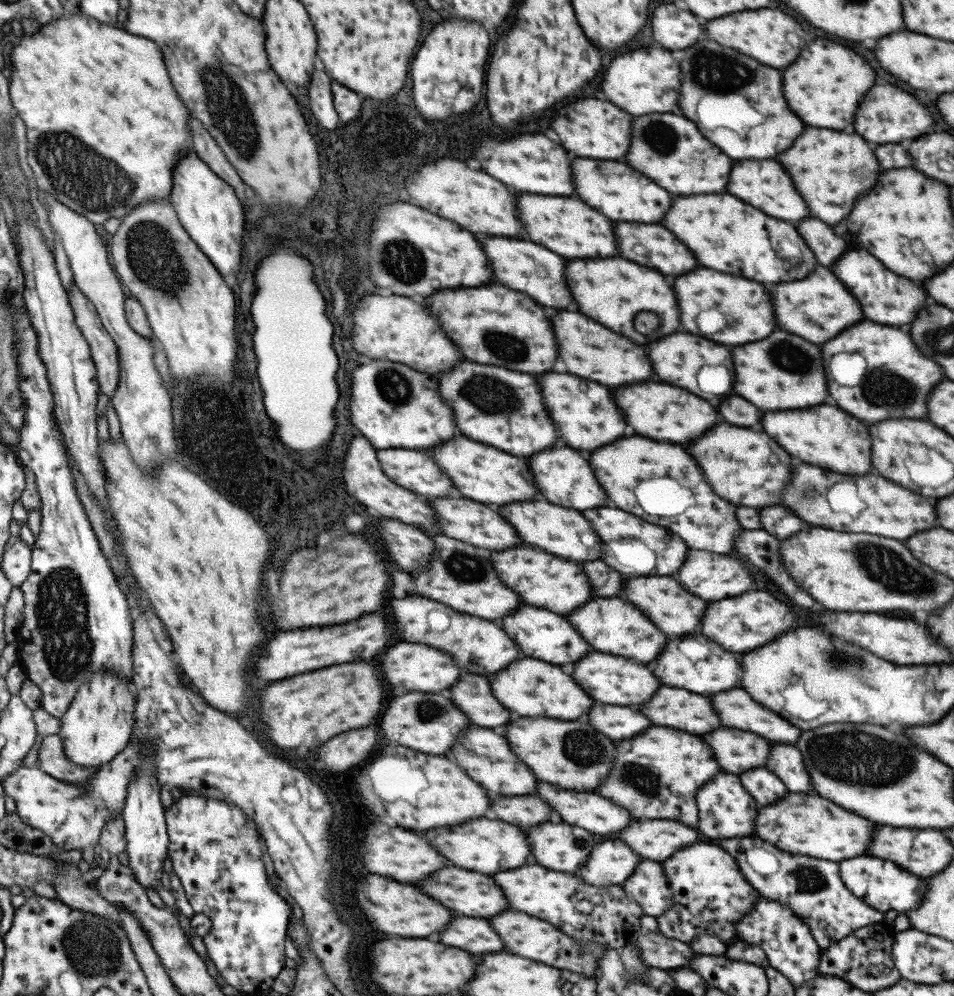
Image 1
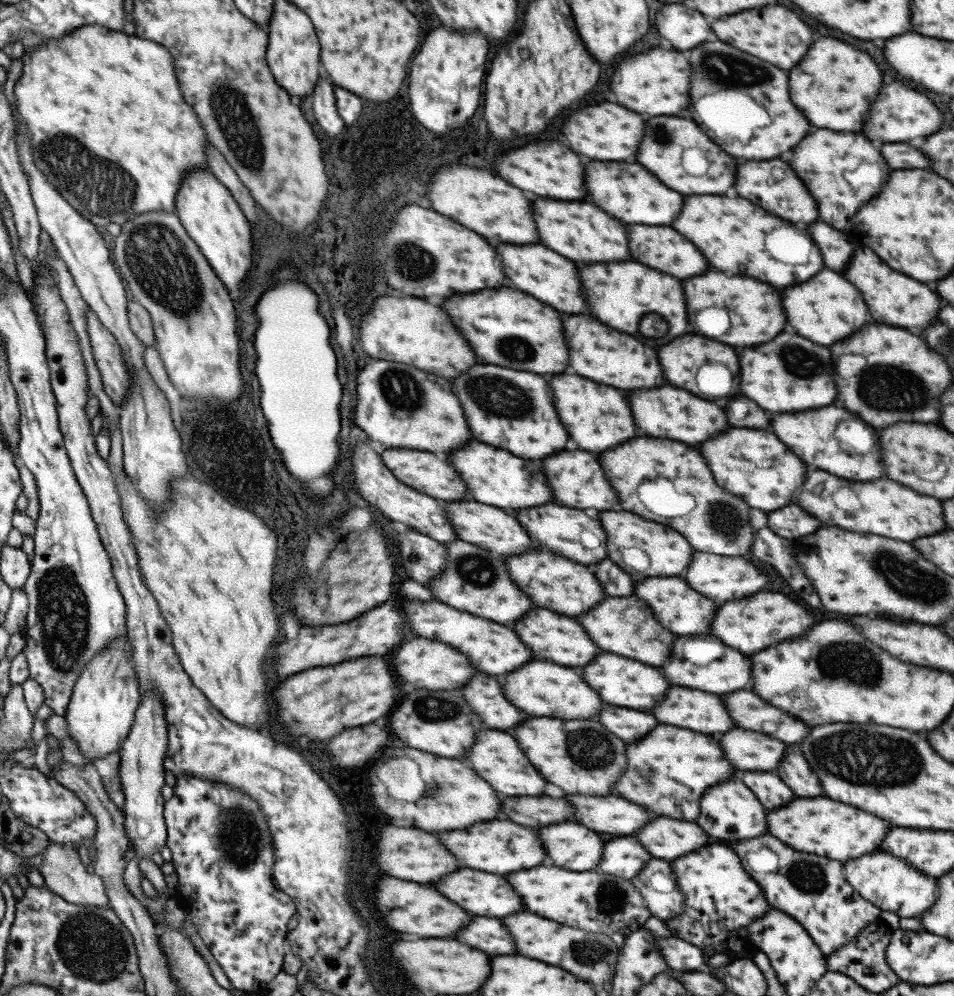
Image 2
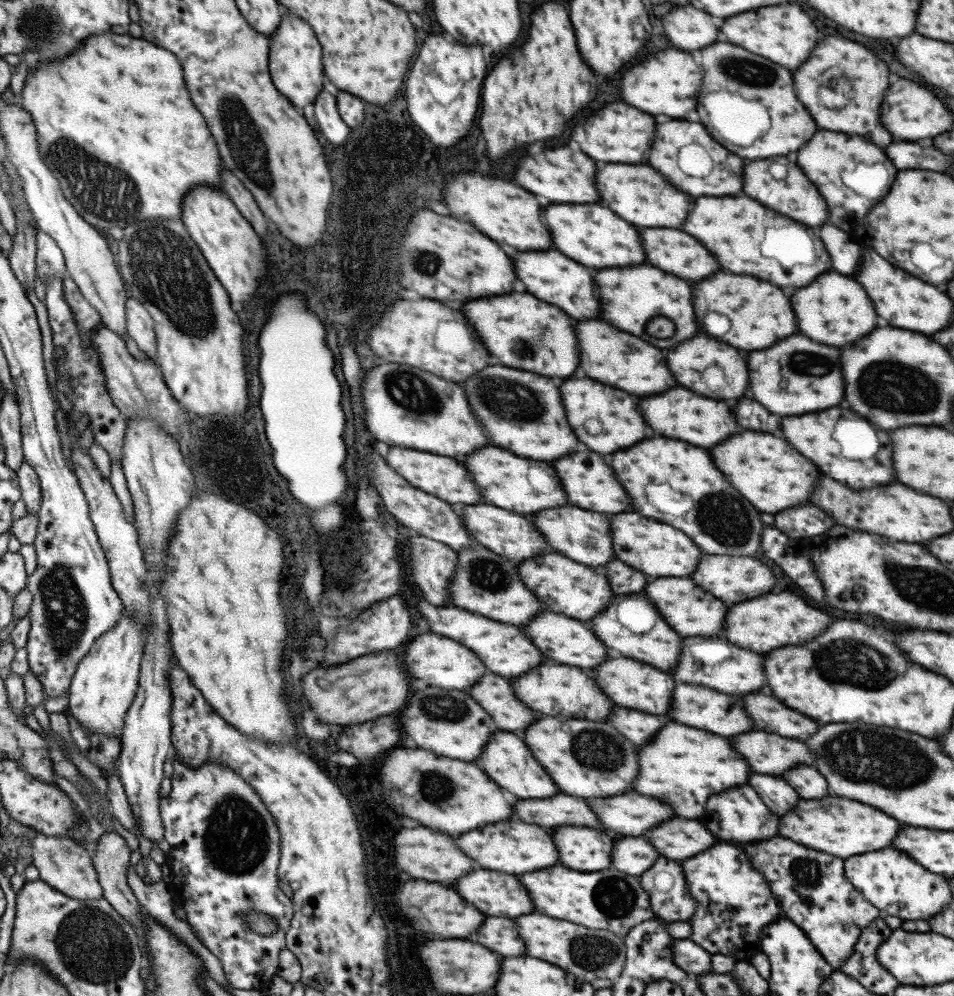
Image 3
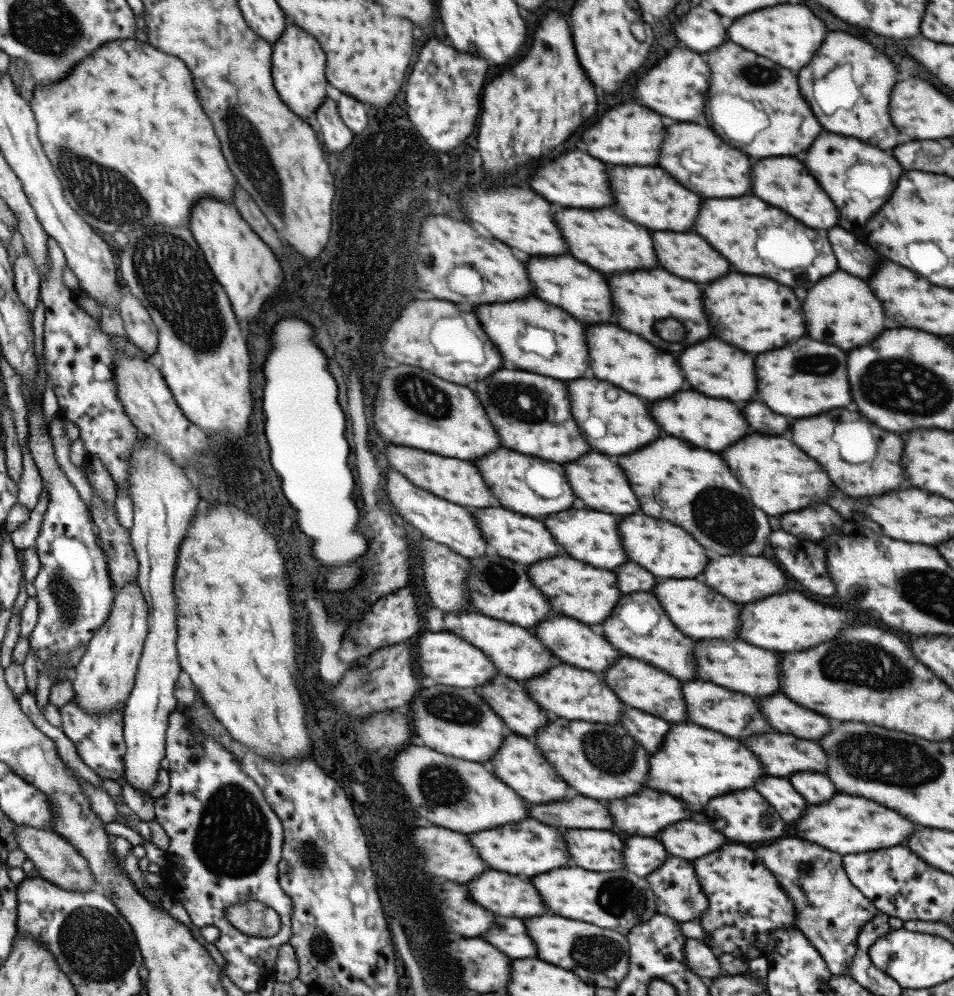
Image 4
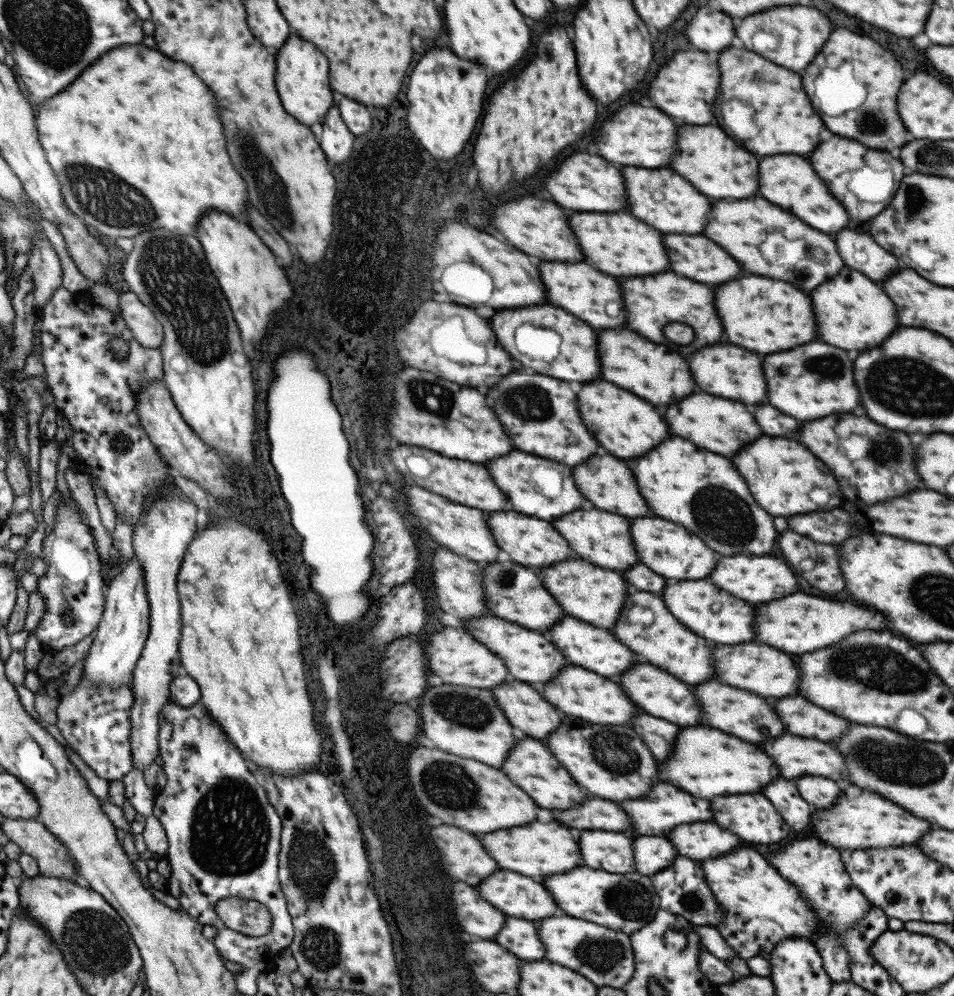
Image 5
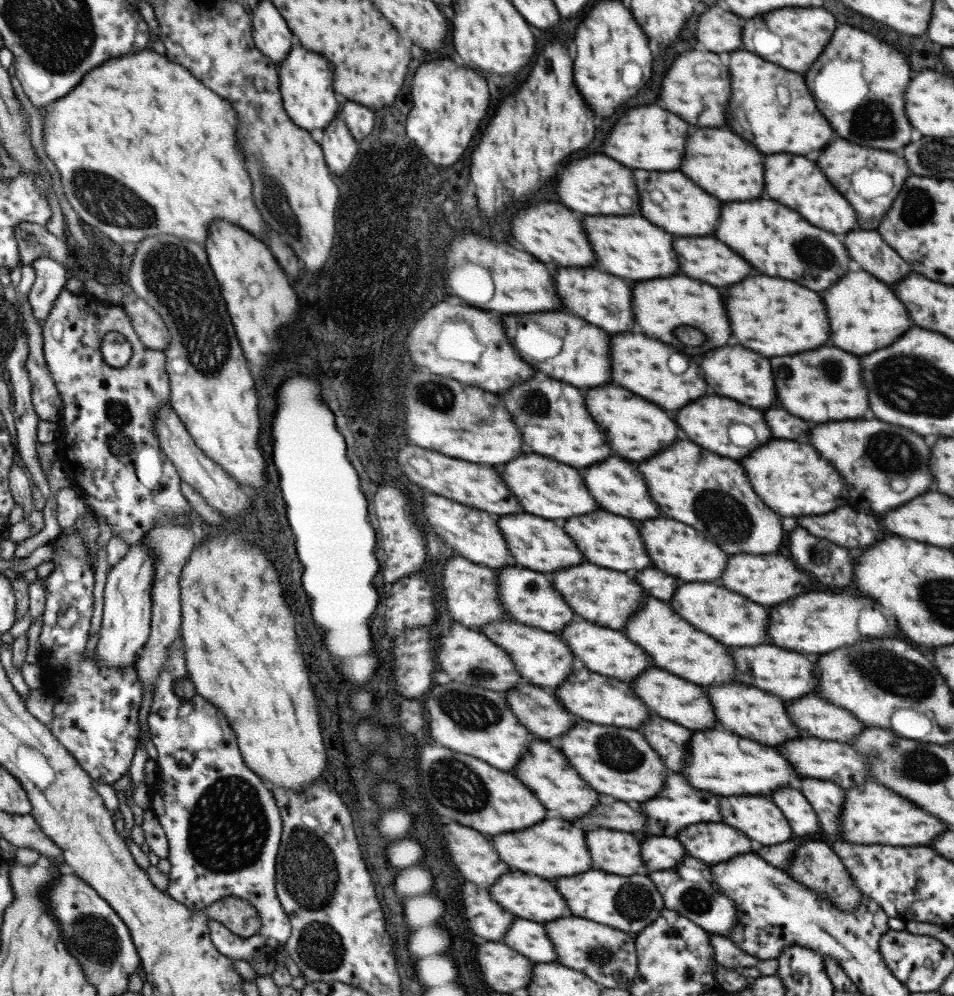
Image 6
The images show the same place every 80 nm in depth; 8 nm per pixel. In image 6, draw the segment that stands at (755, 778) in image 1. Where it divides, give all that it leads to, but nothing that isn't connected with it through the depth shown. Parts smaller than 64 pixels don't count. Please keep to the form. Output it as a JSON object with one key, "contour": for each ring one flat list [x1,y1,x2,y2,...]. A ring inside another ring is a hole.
{"contour":[[781,786,779,790,771,792,771,802,779,806,795,834,806,836,817,830,817,816,813,814,809,802,797,790]]}

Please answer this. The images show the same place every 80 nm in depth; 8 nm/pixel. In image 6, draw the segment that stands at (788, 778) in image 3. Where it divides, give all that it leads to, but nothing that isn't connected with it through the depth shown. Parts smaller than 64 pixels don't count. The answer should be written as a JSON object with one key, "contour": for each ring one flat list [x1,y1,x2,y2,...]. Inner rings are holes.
{"contour":[[803,778,801,794,813,806,813,812,819,818,823,834,833,841,840,840,839,810,843,802,843,790,833,782]]}

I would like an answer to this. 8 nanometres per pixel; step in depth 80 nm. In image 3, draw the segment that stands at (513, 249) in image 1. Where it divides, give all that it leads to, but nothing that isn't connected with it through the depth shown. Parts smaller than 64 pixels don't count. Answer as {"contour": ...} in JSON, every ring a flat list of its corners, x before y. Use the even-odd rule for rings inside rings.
{"contour":[[555,250,517,252,515,256,511,256,511,260,513,260,517,280,537,300,553,304,573,318,597,318,599,316,599,300,595,296,595,286,591,282,591,268,579,266,577,262,569,260,567,256]]}

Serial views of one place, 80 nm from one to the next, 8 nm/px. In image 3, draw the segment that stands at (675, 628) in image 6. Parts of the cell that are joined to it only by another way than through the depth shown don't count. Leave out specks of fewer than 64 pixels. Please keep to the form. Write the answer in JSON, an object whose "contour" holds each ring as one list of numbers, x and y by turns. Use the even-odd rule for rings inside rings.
{"contour":[[613,596,609,606,605,606,595,618,591,618,591,630,593,634,597,636,597,640,609,648,609,650,617,650,621,656,627,656,627,658,635,658,639,662,645,662,645,664,651,664,655,668,661,668,661,670,669,670,675,666,677,662,677,656,679,656,679,636,661,620,657,618,653,628,645,634,631,634,625,626,621,626,615,618,615,604,621,600,623,596]]}

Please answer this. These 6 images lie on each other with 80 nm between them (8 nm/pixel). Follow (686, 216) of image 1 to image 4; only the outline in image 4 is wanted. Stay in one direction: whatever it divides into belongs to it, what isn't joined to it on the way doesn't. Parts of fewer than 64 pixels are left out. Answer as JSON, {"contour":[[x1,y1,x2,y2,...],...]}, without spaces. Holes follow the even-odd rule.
{"contour":[[741,196,741,198,727,198,727,200,715,200,713,198,713,200,701,200,701,202,703,202,703,206,699,208,699,214,697,214,693,230,707,244,711,244,715,250,719,250,719,254,731,264,733,270,743,272,743,274,759,274,759,276,771,278,771,280,775,280,775,282,779,282,783,286,799,286,805,280,807,282,811,280,811,284,813,284,817,278,827,276,827,274,837,270,837,261,835,261,835,256,831,254,828,240,821,238,819,234,815,234,812,228,805,228,803,224,795,222,793,218,783,214,781,210,777,210,773,206,767,206,759,198,755,198,755,196],[773,228,781,228,781,230,795,230,797,228,797,230,809,232,811,234,809,240,813,240,819,258,815,256,811,260,811,266,799,266,799,268,789,268,789,270,775,266,767,258,761,258,755,246,757,246,759,238,767,236,767,232,771,232],[817,240,821,240,821,242,817,242]]}

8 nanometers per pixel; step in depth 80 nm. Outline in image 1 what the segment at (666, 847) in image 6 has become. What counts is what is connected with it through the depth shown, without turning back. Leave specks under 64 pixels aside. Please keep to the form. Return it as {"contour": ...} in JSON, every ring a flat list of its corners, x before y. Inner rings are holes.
{"contour":[[619,840,599,842,589,851,587,862,575,873,579,879,594,886,622,884,642,858]]}

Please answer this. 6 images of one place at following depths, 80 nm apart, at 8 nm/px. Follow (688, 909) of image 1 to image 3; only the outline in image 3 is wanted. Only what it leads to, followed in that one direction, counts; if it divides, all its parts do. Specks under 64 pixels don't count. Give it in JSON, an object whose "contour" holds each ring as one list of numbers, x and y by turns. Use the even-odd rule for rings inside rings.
{"contour":[[715,844,697,856,680,861,683,879,696,908,686,923,690,926,688,939,710,955,722,954,751,962,762,952,757,941,762,928,784,915,767,881,751,868,749,862,739,864,739,854,739,848]]}

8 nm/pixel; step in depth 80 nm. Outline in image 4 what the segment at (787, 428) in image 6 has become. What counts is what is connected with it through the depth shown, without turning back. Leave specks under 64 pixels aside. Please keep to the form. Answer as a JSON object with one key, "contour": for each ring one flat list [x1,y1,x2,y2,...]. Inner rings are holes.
{"contour":[[747,402,743,404,743,418,747,418,747,424,763,434,787,434,789,438,789,422,785,416,771,412,765,404,759,402]]}

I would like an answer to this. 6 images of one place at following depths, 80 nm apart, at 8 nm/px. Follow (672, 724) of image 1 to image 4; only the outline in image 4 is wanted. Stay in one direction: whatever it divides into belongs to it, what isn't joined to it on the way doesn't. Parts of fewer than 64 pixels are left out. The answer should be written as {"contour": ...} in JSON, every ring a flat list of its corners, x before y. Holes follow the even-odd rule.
{"contour":[[685,682,683,684,683,700,685,700,687,718,693,724,703,726,707,730,715,730,715,732,727,734,731,738,747,738,751,734,769,732,769,726,765,724,757,706,753,704,753,700,749,696,729,692,725,688,709,684,709,682]]}

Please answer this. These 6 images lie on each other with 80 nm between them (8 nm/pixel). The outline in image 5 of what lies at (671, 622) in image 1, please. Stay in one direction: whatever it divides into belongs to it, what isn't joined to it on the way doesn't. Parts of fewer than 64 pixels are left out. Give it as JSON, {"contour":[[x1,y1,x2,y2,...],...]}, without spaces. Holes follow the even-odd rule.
{"contour":[[679,580,675,584,665,584,663,588,663,602,667,610,693,634,721,642,721,644,739,644,739,642,755,642,753,638,753,608,751,604,731,598,729,594,721,592,713,584,705,580]]}

